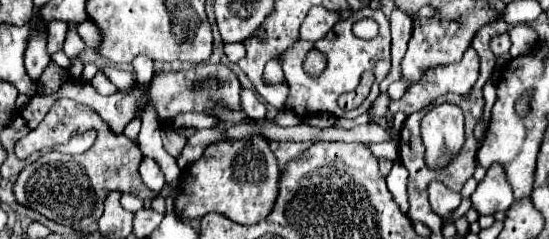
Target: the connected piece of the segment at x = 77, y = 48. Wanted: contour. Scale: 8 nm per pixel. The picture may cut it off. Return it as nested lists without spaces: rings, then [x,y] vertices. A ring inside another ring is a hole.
[[[73,23],[69,29],[71,29],[71,31],[67,33],[67,41],[65,41],[63,51],[65,51],[65,55],[67,55],[67,57],[75,59],[75,57],[79,57],[79,55],[81,55],[81,51],[85,49],[85,43],[83,43],[83,39],[77,35],[77,31],[75,31],[75,23]]]

